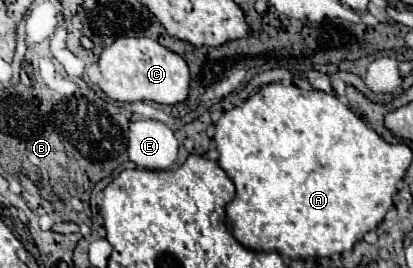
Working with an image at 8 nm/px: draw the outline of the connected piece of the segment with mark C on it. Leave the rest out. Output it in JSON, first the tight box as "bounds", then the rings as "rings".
{"bounds":[97,38,189,104],"rings":[[[119,38],[101,52],[97,66],[101,70],[97,86],[117,102],[151,100],[157,104],[177,104],[189,94],[189,68],[185,60],[151,38]]]}

